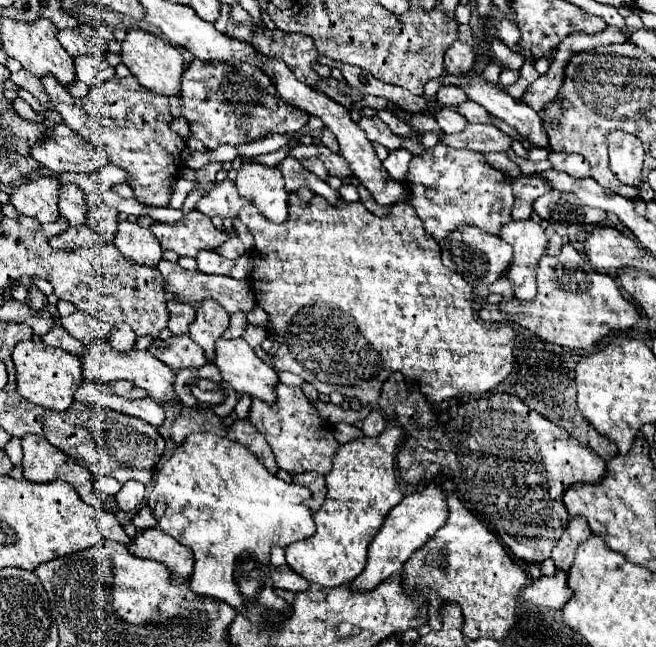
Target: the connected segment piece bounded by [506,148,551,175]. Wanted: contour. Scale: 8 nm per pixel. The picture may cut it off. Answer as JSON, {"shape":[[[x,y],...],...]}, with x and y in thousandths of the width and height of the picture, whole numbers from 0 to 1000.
{"shape":[[[777,229],[771,238],[793,258],[797,270],[819,269],[840,260],[840,253],[835,246],[823,250],[813,250],[805,246],[799,247],[797,244],[790,243],[780,229]]]}

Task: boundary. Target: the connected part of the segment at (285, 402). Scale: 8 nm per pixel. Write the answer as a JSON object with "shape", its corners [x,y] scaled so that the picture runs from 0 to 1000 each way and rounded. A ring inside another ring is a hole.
{"shape":[[[425,590],[419,597],[419,606],[422,606],[422,621],[416,628],[392,615],[386,618],[380,649],[383,655],[392,658],[392,665],[404,674],[407,686],[416,692],[422,720],[447,736],[462,730],[502,733],[508,705],[517,692],[517,683],[508,677],[505,658],[483,640],[483,634],[465,615],[456,597],[438,597]]]}

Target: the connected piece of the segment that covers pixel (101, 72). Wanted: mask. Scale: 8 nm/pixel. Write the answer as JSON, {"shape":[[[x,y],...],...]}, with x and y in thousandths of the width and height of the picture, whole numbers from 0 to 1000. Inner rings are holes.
{"shape":[[[139,83],[120,87],[114,90],[114,102],[117,102],[117,124],[127,127],[133,136],[145,136],[169,121],[178,121],[175,105],[157,87],[139,87]]]}

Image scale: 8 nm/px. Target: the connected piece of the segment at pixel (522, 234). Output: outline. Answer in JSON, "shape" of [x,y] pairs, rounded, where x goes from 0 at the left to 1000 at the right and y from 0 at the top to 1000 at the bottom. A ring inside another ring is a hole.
{"shape":[[[806,340],[776,343],[767,349],[761,368],[782,380],[782,408],[776,411],[773,430],[785,439],[785,457],[791,464],[813,464],[819,454],[816,417],[834,383],[834,365],[828,352]]]}

